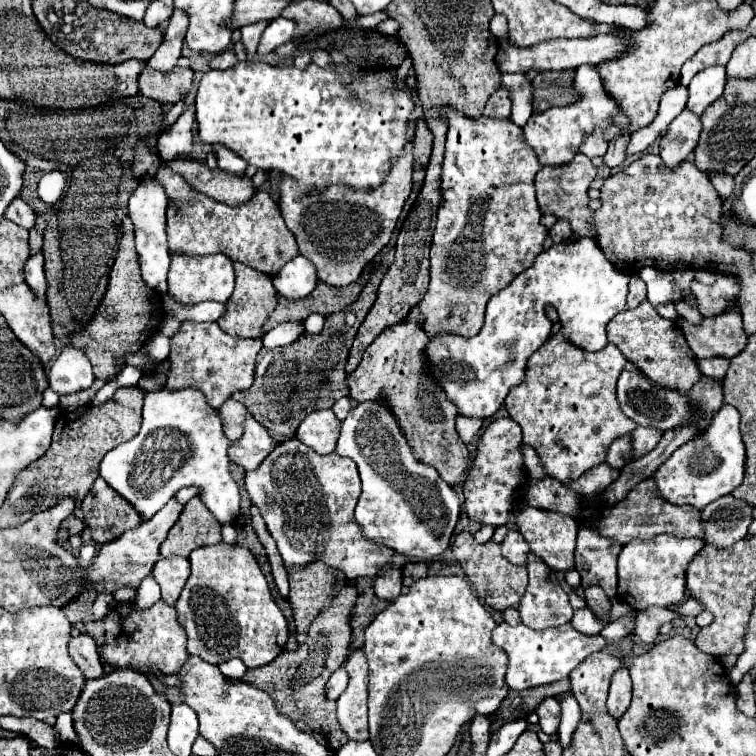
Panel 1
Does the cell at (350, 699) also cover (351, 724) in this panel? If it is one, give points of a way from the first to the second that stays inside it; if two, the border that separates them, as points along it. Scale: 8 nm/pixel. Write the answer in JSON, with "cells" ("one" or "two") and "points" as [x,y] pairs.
{"cells":"one","points":[[347,721]]}

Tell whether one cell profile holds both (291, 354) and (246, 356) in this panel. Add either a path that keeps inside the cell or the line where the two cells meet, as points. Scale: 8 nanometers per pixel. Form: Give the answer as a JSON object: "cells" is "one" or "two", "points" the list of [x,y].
{"cells":"two","points":[[231,398],[231,396],[235,392],[247,391],[248,389],[252,388],[255,379],[255,364],[257,361],[257,356],[261,354],[264,348]]}

